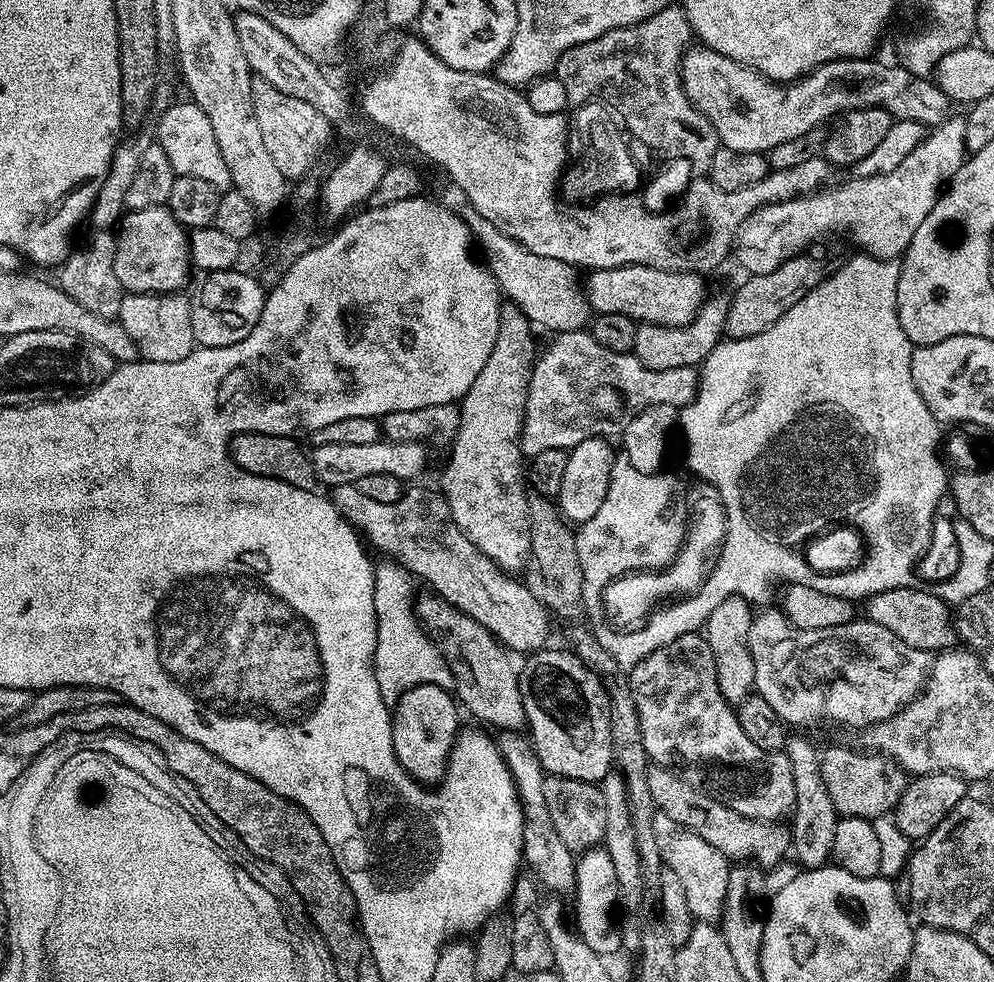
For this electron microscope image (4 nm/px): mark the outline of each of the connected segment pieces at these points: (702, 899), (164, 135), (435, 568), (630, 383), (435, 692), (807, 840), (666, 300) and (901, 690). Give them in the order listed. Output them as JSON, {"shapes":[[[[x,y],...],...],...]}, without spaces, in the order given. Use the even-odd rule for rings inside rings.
{"shapes":[[[[657,811],[652,819],[654,839],[658,841],[658,854],[664,860],[664,867],[674,870],[682,886],[686,886],[686,906],[690,906],[690,914],[700,922],[716,922],[724,915],[724,899],[728,889],[728,878],[731,872],[728,857],[722,854],[706,838],[694,834],[694,830],[686,830],[686,826],[674,822],[665,812]]],[[[173,102],[159,115],[160,125],[154,128],[154,136],[160,148],[166,150],[166,158],[170,158],[170,166],[176,171],[176,175],[203,178],[215,188],[231,189],[230,170],[226,170],[226,162],[214,138],[214,126],[210,126],[210,118],[206,118],[203,110],[191,102]]],[[[343,484],[331,489],[330,499],[373,549],[376,547],[386,552],[390,555],[387,557],[405,568],[417,581],[425,580],[435,595],[474,618],[474,622],[486,626],[505,649],[531,654],[549,643],[550,612],[543,599],[496,567],[494,561],[470,542],[458,522],[454,522],[454,514],[450,514],[450,506],[439,491],[409,487],[396,504],[387,504],[366,498],[355,484]]],[[[591,331],[561,332],[551,337],[552,345],[535,357],[532,377],[526,398],[524,425],[520,430],[520,450],[525,457],[542,454],[542,450],[570,449],[578,442],[593,438],[611,437],[612,427],[621,420],[627,421],[636,413],[650,406],[669,404],[677,410],[696,397],[698,372],[696,368],[675,368],[674,370],[650,370],[632,352],[606,350],[594,342]]],[[[415,684],[399,693],[400,701],[392,713],[392,745],[401,766],[425,786],[439,785],[448,768],[448,759],[462,731],[461,709],[449,689],[433,684]]],[[[789,735],[786,740],[786,751],[796,787],[796,803],[792,805],[790,813],[790,821],[792,820],[790,852],[801,869],[822,868],[832,860],[834,830],[838,826],[840,816],[834,802],[830,802],[830,794],[822,782],[818,748],[815,748],[804,736]]],[[[627,264],[617,268],[589,271],[586,295],[591,311],[596,314],[626,314],[640,324],[682,326],[698,314],[706,299],[705,277],[698,272],[658,270],[654,266]]],[[[757,611],[753,615],[752,625],[750,626],[750,658],[754,658],[755,695],[766,698],[766,702],[770,702],[774,714],[778,714],[778,718],[788,726],[792,726],[792,724],[816,724],[819,720],[829,720],[832,724],[845,724],[846,727],[857,728],[857,730],[869,728],[872,724],[890,719],[905,704],[909,704],[916,695],[919,695],[930,676],[929,653],[917,648],[908,648],[906,642],[902,642],[902,638],[894,638],[894,634],[890,634],[890,630],[886,630],[886,626],[878,626],[873,620],[867,618],[861,618],[861,620],[860,618],[854,618],[849,624],[826,626],[826,630],[802,630],[801,628],[795,628],[788,621],[788,617],[784,615],[783,611]]]]}

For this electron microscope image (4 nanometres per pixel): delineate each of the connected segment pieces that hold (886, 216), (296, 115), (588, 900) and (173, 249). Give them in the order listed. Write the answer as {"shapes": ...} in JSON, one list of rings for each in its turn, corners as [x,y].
{"shapes":[[[[945,119],[943,124],[937,124],[925,135],[924,141],[894,170],[890,170],[885,176],[856,176],[848,180],[845,184],[840,184],[837,188],[824,186],[814,192],[809,192],[802,196],[795,196],[793,200],[778,202],[777,204],[767,204],[762,206],[754,214],[742,222],[742,226],[734,237],[734,260],[745,268],[745,273],[757,276],[758,274],[770,274],[782,262],[786,262],[791,256],[799,256],[805,251],[807,244],[812,244],[815,240],[820,240],[823,236],[828,236],[831,232],[848,232],[852,235],[852,240],[857,244],[861,253],[876,256],[879,260],[896,260],[903,257],[904,251],[910,246],[910,238],[914,238],[914,230],[922,226],[926,214],[934,210],[936,199],[944,191],[952,175],[964,164],[966,159],[966,149],[964,147],[964,121],[963,119]]],[[[256,78],[252,81],[252,101],[254,102],[254,118],[258,118],[258,126],[262,130],[262,142],[270,158],[278,165],[278,170],[292,182],[311,173],[316,159],[324,152],[328,139],[334,135],[328,120],[318,114],[310,102],[302,102],[298,98],[290,98],[290,94],[282,94],[282,90],[274,90],[270,82]]],[[[595,846],[583,849],[579,853],[576,862],[576,886],[574,889],[574,897],[576,896],[576,924],[574,920],[575,931],[586,942],[586,946],[590,946],[590,950],[594,950],[605,958],[611,958],[617,951],[622,948],[622,928],[616,924],[615,912],[618,912],[618,877],[614,875],[614,862],[610,858],[610,854],[602,846]]],[[[165,205],[125,211],[115,235],[114,272],[125,293],[179,292],[185,287],[192,268],[189,233]]]]}

